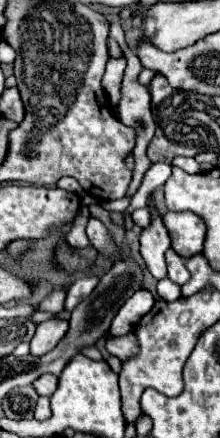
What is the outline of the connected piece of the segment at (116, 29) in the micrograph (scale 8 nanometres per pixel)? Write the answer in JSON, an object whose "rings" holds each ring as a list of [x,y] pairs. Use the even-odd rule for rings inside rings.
{"rings":[[[118,21],[110,23],[110,37],[120,45],[120,49],[122,49],[122,53],[124,53],[126,61],[128,61],[126,71],[124,71],[124,79],[122,79],[122,87],[120,87],[122,97],[120,97],[118,105],[116,105],[116,117],[118,117],[120,123],[130,125],[130,127],[136,131],[136,145],[134,145],[134,161],[136,161],[136,169],[134,169],[134,179],[132,179],[130,189],[128,189],[128,195],[134,195],[136,189],[140,187],[140,181],[142,181],[146,169],[152,165],[152,161],[146,157],[146,147],[148,147],[150,139],[154,137],[154,119],[152,119],[152,113],[150,113],[150,93],[148,93],[148,87],[138,85],[138,81],[136,81],[138,73],[142,71],[142,63],[140,63],[140,59],[136,57],[136,51],[130,49],[128,43],[124,41],[124,31],[122,31],[122,27],[120,27]]]}

